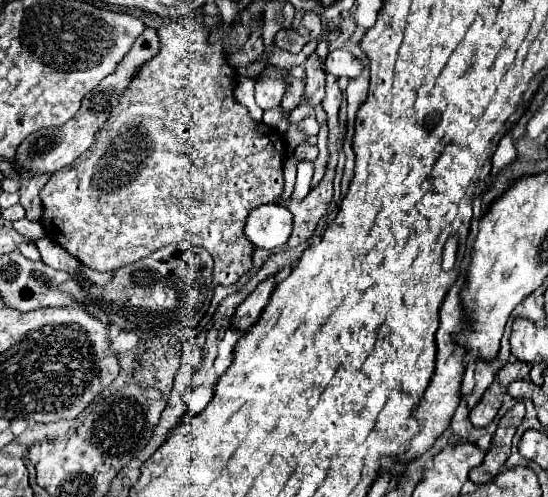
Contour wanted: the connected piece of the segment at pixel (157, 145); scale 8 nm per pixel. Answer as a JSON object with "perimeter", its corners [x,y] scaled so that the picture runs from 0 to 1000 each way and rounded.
{"perimeter":[[[349,32],[330,36],[323,44],[312,44],[305,52],[294,52],[286,64],[290,64],[290,76],[294,76],[290,109],[279,121],[272,121],[254,141],[254,149],[243,157],[235,181],[228,181],[228,189],[221,193],[217,213],[210,213],[203,221],[199,241],[177,266],[170,294],[137,330],[130,330],[119,342],[108,342],[104,350],[97,350],[89,358],[89,366],[78,374],[78,382],[75,382],[75,406],[78,406],[75,451],[82,455],[82,467],[86,467],[89,479],[97,479],[108,495],[115,495],[122,507],[130,507],[144,527],[151,527],[155,535],[170,539],[170,543],[181,543],[181,547],[199,547],[199,543],[214,543],[221,535],[243,531],[243,527],[279,511],[286,499],[301,499],[308,491],[327,491],[327,487],[330,491],[345,487],[352,499],[370,499],[370,503],[378,503],[392,515],[392,571],[418,575],[418,571],[429,571],[443,551],[451,551],[458,543],[462,491],[447,475],[447,447],[451,447],[454,427],[465,423],[476,410],[505,410],[513,402],[520,286],[516,286],[516,274],[502,258],[491,258],[480,245],[465,245],[454,233],[451,217],[440,213],[425,193],[432,149],[429,149],[429,137],[414,129],[411,93],[425,89],[425,97],[436,97],[451,85],[454,68],[451,68],[447,48],[440,48],[440,44],[425,48],[422,56],[414,56],[411,76],[403,85],[392,85],[392,89],[385,89],[381,76],[378,76],[381,56],[349,40]]]}

